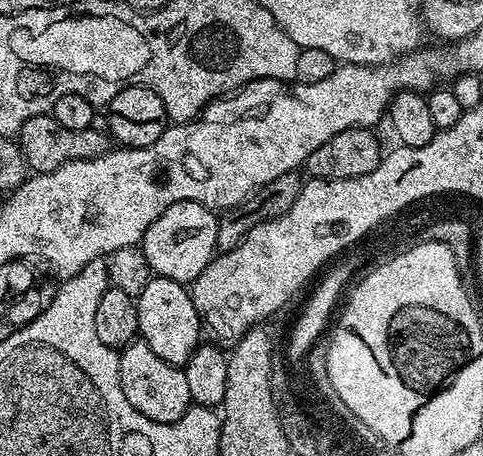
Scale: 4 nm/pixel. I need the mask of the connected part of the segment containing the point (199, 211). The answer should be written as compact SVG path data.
M178 202L165 208L165 212L149 224L141 243L145 260L149 260L152 271L160 278L184 284L194 282L217 253L219 220L220 215L216 211L196 202Z

